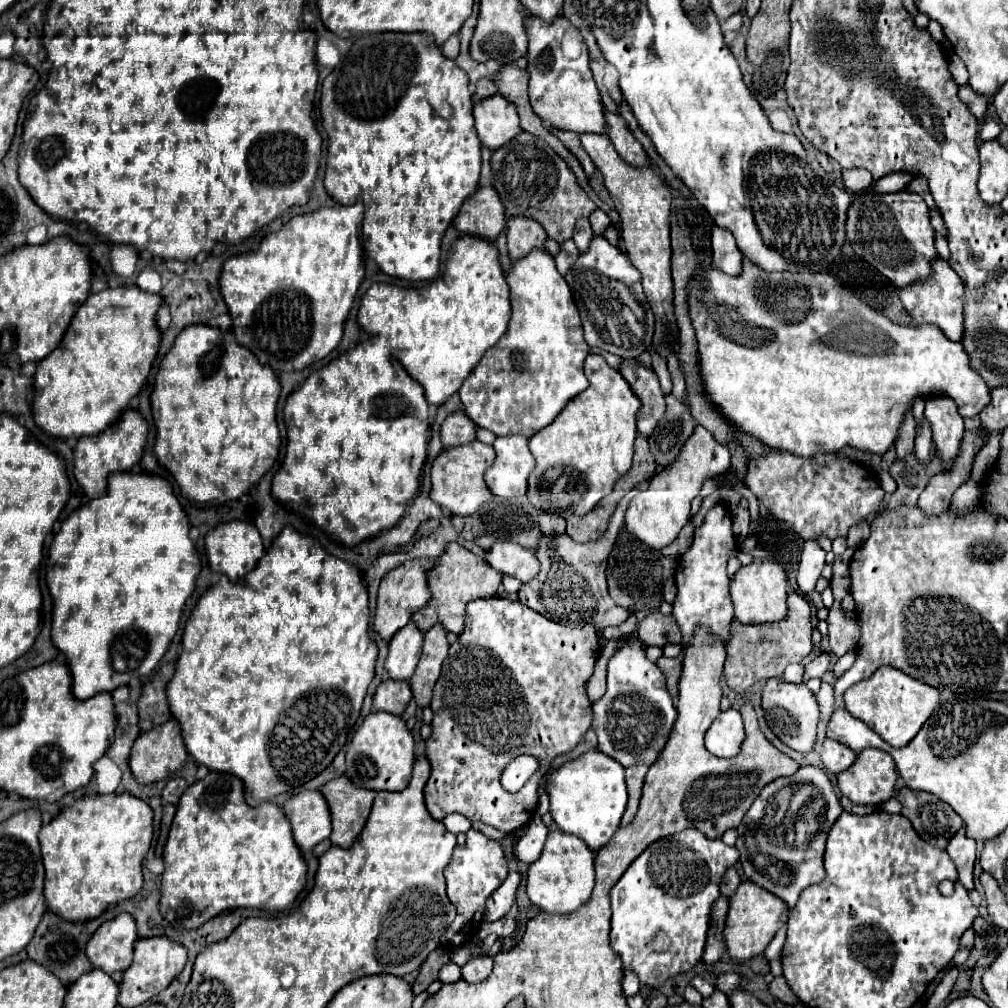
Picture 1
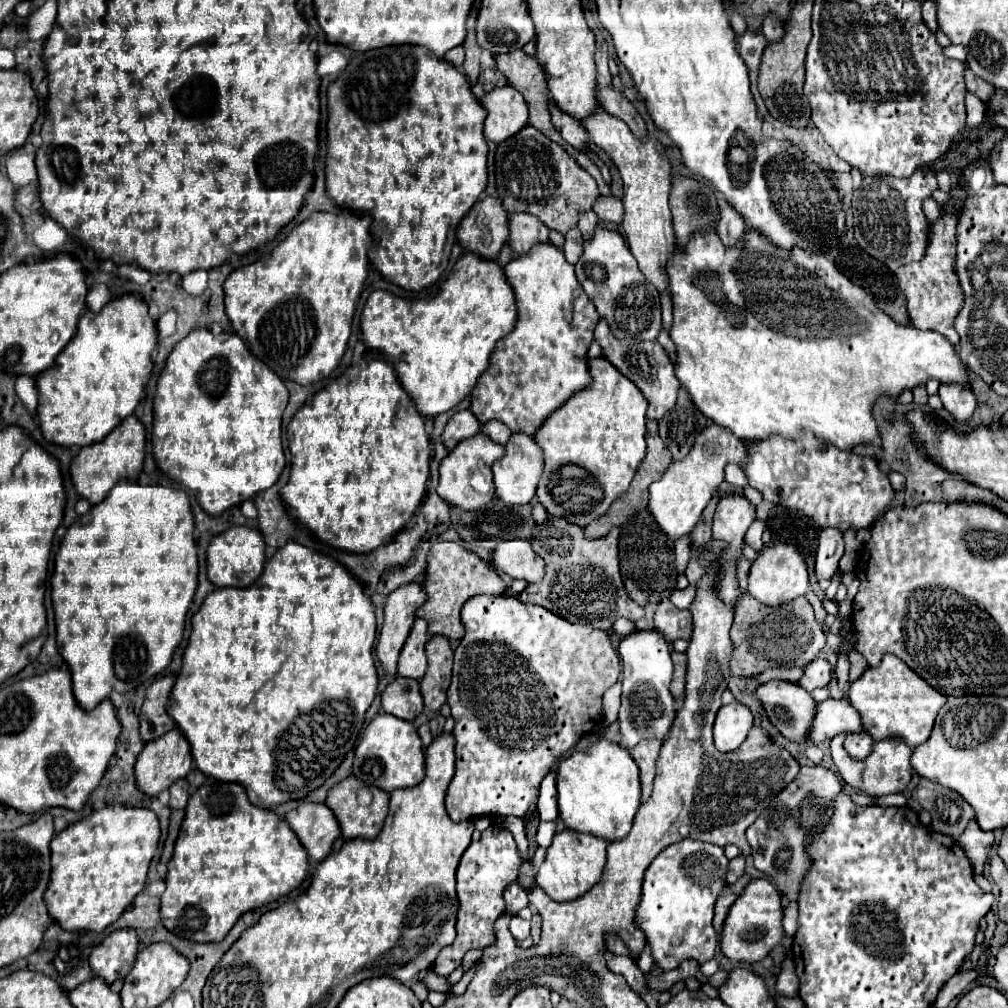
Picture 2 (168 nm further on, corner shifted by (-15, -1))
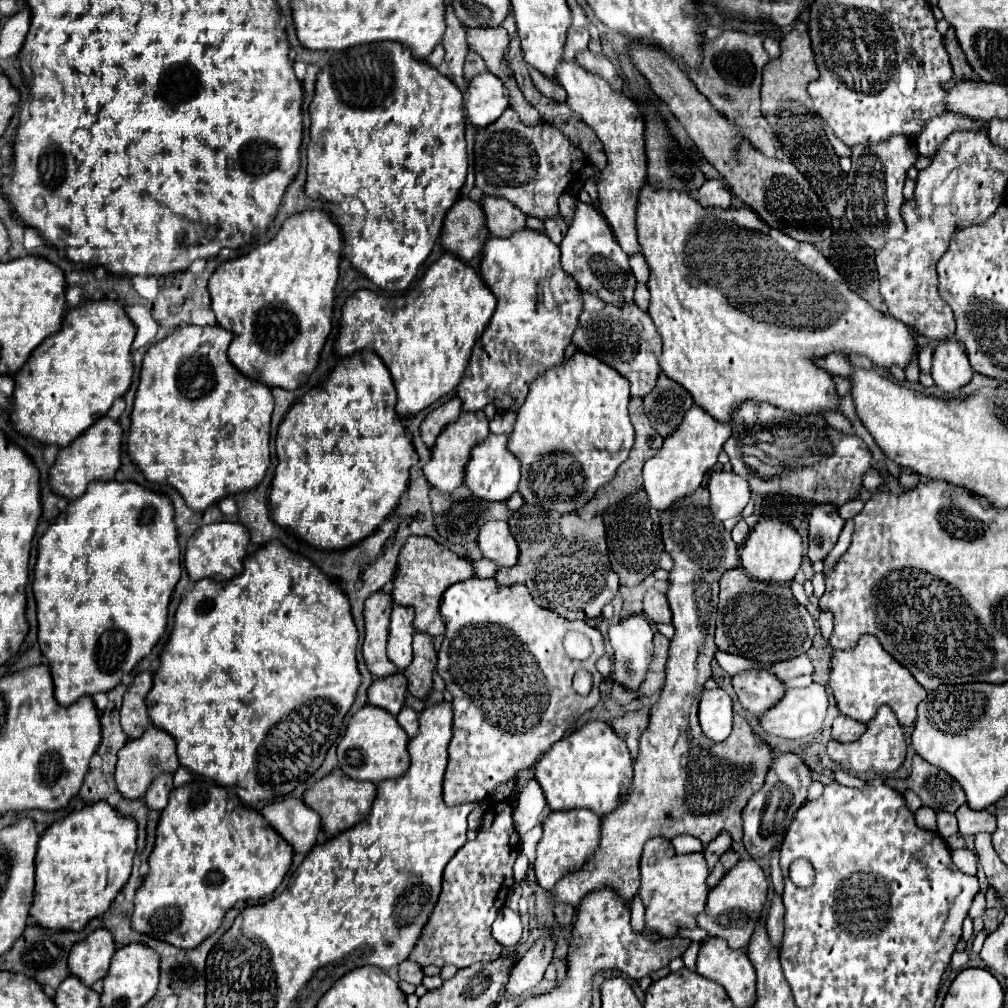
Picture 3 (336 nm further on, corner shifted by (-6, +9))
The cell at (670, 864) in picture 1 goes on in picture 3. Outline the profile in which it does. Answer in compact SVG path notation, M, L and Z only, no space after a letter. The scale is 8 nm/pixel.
M652 838L646 842L640 862L642 872L642 886L640 896L646 908L646 928L656 932L658 936L678 936L684 928L696 928L698 914L704 910L708 886L708 864L704 852L690 852L690 854L676 854L670 840L666 838Z

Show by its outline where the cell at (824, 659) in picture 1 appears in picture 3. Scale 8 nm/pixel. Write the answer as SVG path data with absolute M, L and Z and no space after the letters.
M806 654L802 656L796 656L792 660L786 660L786 662L778 662L778 664L772 664L772 670L774 674L780 678L780 680L790 680L790 678L796 678L796 676L802 676L802 674L812 674L814 672L814 666L810 662L810 658Z

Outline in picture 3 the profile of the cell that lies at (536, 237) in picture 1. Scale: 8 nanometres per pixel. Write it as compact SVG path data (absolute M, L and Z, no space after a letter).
M486 196L482 198L482 208L486 212L488 230L492 236L506 238L526 228L526 214L514 208L514 204L510 204L508 200Z

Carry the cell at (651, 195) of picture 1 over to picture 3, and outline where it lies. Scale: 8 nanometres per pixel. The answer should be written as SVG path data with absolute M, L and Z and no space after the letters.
M562 62L558 66L558 82L568 94L566 104L574 114L586 122L604 144L608 156L608 168L602 170L598 180L600 210L612 232L628 256L640 252L638 232L636 232L636 206L642 186L646 186L646 148L644 148L644 118L638 106L626 98L622 92L614 92L602 78L586 72L576 62Z

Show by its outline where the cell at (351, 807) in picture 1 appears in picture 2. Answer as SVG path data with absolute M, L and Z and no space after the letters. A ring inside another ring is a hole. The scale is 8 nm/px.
M349 776L329 790L325 806L329 806L333 810L337 822L339 822L339 828L341 828L341 836L345 840L351 840L351 838L373 840L379 834L379 830L383 828L383 822L387 816L387 806L389 806L389 794L383 790L375 790L372 786L363 787L363 782ZM357 792L359 792L358 800Z

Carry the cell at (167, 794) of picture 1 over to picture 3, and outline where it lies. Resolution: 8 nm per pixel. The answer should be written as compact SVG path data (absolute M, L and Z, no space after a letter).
M162 772L162 776L158 776L158 780L154 780L154 784L150 784L144 800L146 800L146 806L150 810L164 810L166 804L168 804L168 796L172 792L172 774L168 772Z

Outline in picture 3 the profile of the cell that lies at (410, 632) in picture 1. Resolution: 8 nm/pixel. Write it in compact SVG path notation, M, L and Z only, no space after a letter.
M394 604L390 620L390 638L388 638L388 658L400 670L410 666L412 660L412 636L414 636L414 612L412 608Z

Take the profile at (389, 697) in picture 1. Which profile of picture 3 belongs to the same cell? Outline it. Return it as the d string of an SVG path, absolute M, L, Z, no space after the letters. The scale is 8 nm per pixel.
M396 672L394 676L386 676L386 678L376 678L368 688L368 704L384 708L396 716L404 708L406 690L408 690L408 682L402 672Z

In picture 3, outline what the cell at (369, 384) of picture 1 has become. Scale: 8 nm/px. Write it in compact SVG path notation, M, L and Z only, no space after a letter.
M362 350L358 354L342 358L336 364L336 368L332 370L332 374L326 378L326 382L318 384L316 388L306 392L296 404L292 404L292 408L288 410L284 420L280 422L278 434L276 434L278 466L274 470L274 480L272 480L272 488L270 488L270 514L272 514L272 520L276 524L280 524L280 526L292 528L308 544L312 544L316 548L328 548L328 550L330 548L350 548L350 546L358 544L360 540L364 540L366 536L370 536L386 520L386 516L398 506L400 496L408 488L408 470L414 464L418 464L418 454L416 454L416 450L412 446L412 440L408 438L406 426L402 424L402 420L396 414L394 406L396 406L396 388L394 388L392 376L390 376L388 368L382 364L380 356L376 356L376 352L368 352L368 350Z

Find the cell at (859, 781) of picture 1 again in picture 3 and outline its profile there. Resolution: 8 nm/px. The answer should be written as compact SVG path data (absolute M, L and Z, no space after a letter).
M882 706L878 710L878 714L868 722L868 730L860 736L860 740L850 742L850 744L840 744L836 740L830 740L826 752L834 764L838 764L842 770L846 770L850 774L856 774L856 776L892 774L904 764L906 742L904 742L902 726L896 720L896 714L888 706Z

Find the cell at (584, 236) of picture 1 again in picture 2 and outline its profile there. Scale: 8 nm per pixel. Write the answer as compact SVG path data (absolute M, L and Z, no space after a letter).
M583 210L579 214L579 230L583 238L591 238L591 234L595 232L595 226L597 226L597 214L593 210Z

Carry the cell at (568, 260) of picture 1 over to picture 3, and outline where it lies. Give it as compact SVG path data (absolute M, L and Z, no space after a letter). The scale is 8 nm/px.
M556 216L556 218L544 220L544 226L546 226L546 234L550 236L550 240L552 240L554 244L560 244L562 238L564 238L564 234L566 234L568 224L566 224L560 216Z

